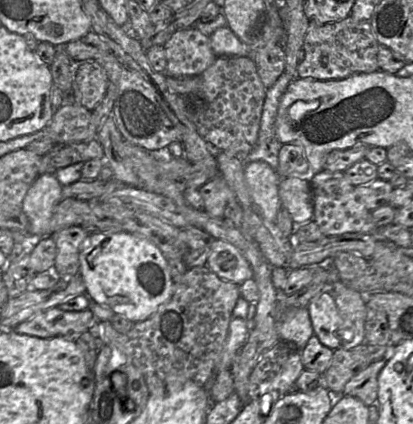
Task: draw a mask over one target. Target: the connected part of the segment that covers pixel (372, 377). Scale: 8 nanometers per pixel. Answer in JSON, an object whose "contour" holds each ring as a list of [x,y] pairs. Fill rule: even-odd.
{"contour":[[[386,358],[373,361],[347,382],[341,394],[334,394],[334,396],[352,396],[358,398],[367,406],[376,404],[378,397],[378,376],[386,362]]]}

